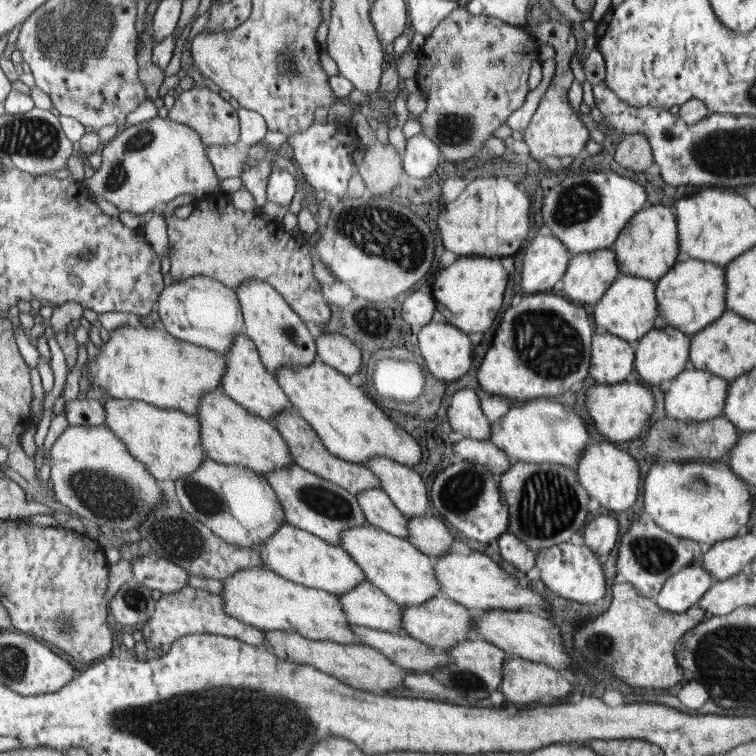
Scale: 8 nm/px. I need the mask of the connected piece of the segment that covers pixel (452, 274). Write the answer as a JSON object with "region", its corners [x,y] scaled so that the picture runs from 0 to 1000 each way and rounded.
{"region":[[[606,341],[571,370],[577,410],[611,439],[648,439],[669,407],[669,381],[675,381],[675,360],[659,341]]]}

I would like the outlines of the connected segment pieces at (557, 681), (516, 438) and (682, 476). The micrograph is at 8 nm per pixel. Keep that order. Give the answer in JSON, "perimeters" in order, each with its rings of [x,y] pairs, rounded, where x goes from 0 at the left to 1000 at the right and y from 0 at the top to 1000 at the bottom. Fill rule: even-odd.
{"perimeters":[[[[675,866],[668,873],[667,897],[660,913],[675,931],[714,929],[717,933],[728,933],[730,926],[746,923],[757,913],[757,905],[746,897],[743,886]]],[[[701,529],[685,540],[672,541],[668,550],[652,561],[652,577],[648,583],[659,590],[679,611],[704,614],[739,614],[762,619],[770,595],[778,585],[778,569],[772,556],[757,540],[746,540],[735,529]]],[[[888,608],[868,610],[852,632],[852,672],[849,672],[852,685],[861,687],[873,698],[881,700],[892,709],[943,721],[984,702],[989,685],[992,685],[992,675],[995,675],[991,644],[983,635],[978,635],[959,608],[905,612]]]]}

